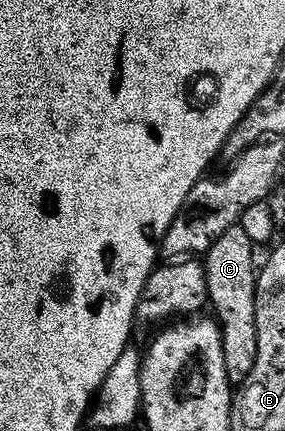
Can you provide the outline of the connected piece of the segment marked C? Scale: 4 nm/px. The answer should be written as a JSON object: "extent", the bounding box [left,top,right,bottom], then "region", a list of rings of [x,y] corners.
{"extent":[203,223,257,385],"region":[[[239,223],[226,228],[218,240],[203,255],[209,305],[215,309],[215,319],[220,324],[223,340],[222,352],[228,381],[231,385],[243,385],[246,375],[254,366],[257,356],[256,307],[256,263],[254,264],[254,243]]]}

